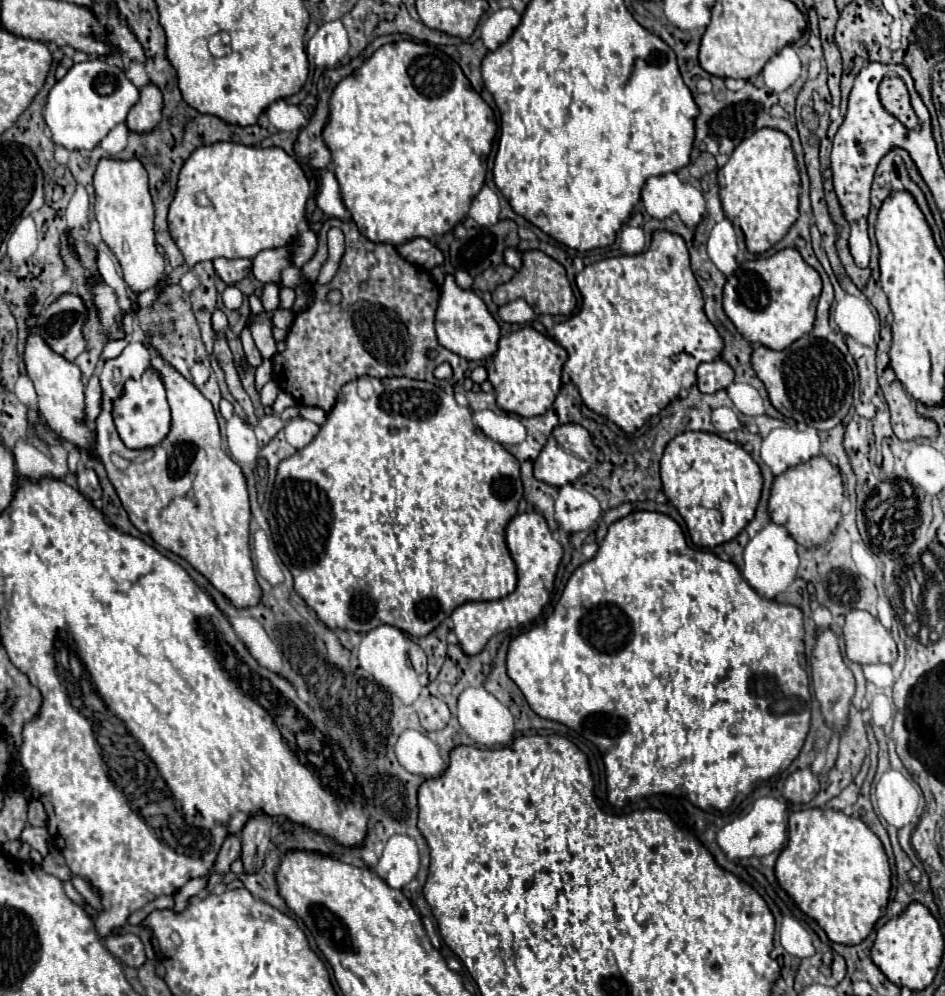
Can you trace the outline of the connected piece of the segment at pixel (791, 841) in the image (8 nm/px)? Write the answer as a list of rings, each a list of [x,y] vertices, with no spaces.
[[[806,808],[790,814],[788,844],[776,860],[776,878],[804,914],[814,918],[828,938],[838,944],[860,944],[882,916],[890,898],[890,864],[880,838],[858,818],[836,810]]]

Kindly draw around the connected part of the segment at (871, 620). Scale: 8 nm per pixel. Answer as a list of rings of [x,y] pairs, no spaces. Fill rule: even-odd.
[[[866,610],[846,614],[845,651],[848,660],[858,664],[892,664],[898,656],[892,634]]]

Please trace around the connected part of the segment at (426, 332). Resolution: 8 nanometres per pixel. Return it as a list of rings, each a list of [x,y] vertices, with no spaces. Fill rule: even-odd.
[[[328,218],[318,232],[318,240],[318,252],[302,266],[302,276],[310,284],[312,304],[296,312],[288,328],[286,350],[272,356],[272,378],[284,392],[294,396],[298,404],[330,412],[340,388],[366,374],[376,378],[406,376],[444,386],[456,384],[464,378],[468,362],[442,348],[436,340],[434,312],[438,308],[440,284],[428,270],[404,260],[392,244],[370,242],[358,232],[354,222]],[[332,226],[342,228],[346,236],[346,252],[334,280],[322,286],[316,278],[328,256],[326,232]],[[334,288],[344,296],[338,306],[332,306],[326,300],[326,294]],[[428,350],[434,350],[436,358],[430,358]],[[442,362],[448,362],[454,370],[454,376],[444,382],[436,380],[432,374]]]

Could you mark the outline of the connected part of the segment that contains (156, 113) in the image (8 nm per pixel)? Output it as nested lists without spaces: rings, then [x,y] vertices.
[[[148,84],[140,88],[140,102],[128,112],[126,126],[130,132],[152,132],[162,120],[162,92],[158,86]]]

